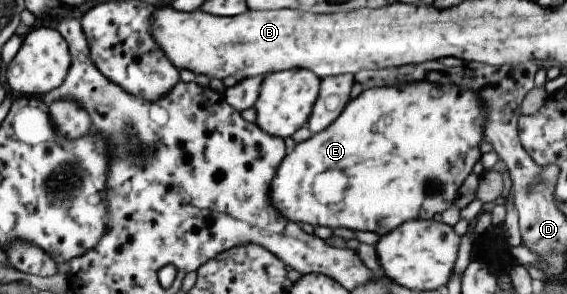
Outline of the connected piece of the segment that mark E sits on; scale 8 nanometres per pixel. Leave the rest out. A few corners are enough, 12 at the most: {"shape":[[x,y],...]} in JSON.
{"shape":[[364,89],[279,164],[291,222],[389,234],[481,160],[475,92]]}

